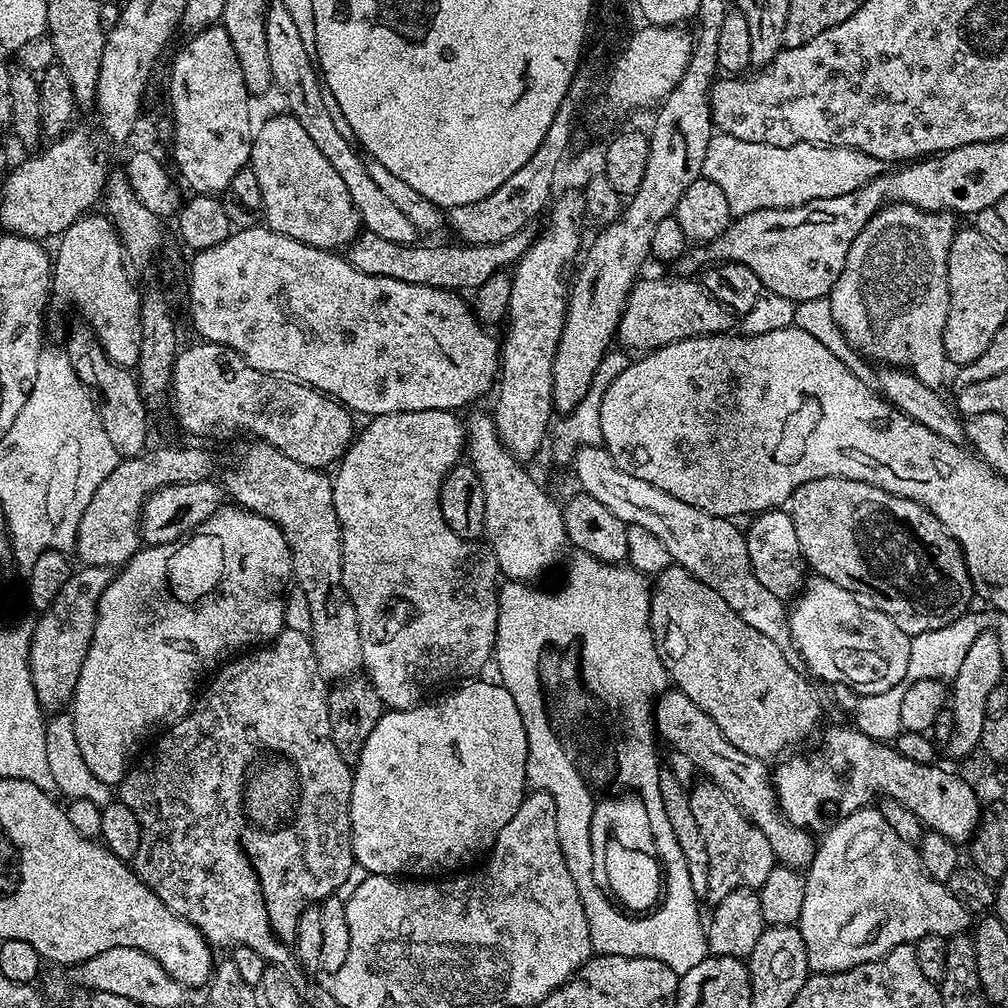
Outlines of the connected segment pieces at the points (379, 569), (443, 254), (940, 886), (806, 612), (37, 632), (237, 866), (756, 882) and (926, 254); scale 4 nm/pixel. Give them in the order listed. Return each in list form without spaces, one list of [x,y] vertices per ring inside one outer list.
[[[422,410],[421,412],[395,412],[371,417],[364,429],[355,433],[348,449],[340,457],[332,476],[332,493],[334,494],[334,510],[338,514],[340,541],[342,542],[342,586],[358,618],[358,630],[362,642],[362,668],[366,679],[378,690],[378,698],[382,698],[385,709],[399,710],[415,708],[425,699],[424,692],[431,688],[440,688],[443,684],[456,686],[461,682],[471,681],[479,677],[484,667],[489,667],[496,647],[496,627],[498,626],[498,569],[496,557],[483,543],[463,540],[446,526],[440,509],[440,487],[451,468],[455,468],[466,448],[466,428],[455,411]]]
[[[535,223],[522,226],[518,234],[506,238],[500,244],[481,244],[479,246],[456,246],[460,248],[420,248],[419,243],[399,244],[367,230],[348,245],[346,259],[362,274],[378,278],[398,278],[398,282],[410,282],[418,286],[443,288],[445,290],[476,290],[493,272],[505,266],[515,265],[517,259],[536,241],[538,228]]]
[[[879,807],[859,808],[849,816],[840,816],[833,824],[836,825],[823,833],[804,876],[806,898],[802,898],[798,927],[802,942],[806,942],[806,958],[813,973],[850,970],[890,954],[894,946],[915,945],[924,936],[951,938],[967,929],[964,927],[970,915],[968,905],[950,894],[947,883],[933,880],[922,870],[919,851],[890,830],[890,822],[882,818]]]
[[[809,579],[803,585],[798,599],[791,605],[788,618],[793,642],[801,652],[807,669],[825,680],[825,685],[845,683],[861,696],[869,696],[899,688],[905,683],[910,666],[910,637],[898,630],[898,626],[894,626],[894,622],[890,622],[886,614],[869,606],[856,593],[829,580]]]
[[[80,566],[69,575],[68,581],[58,590],[58,598],[46,609],[39,613],[36,625],[31,625],[30,639],[28,642],[28,661],[30,662],[30,678],[34,682],[34,694],[40,707],[45,713],[60,712],[72,703],[72,695],[76,693],[78,686],[78,674],[82,674],[82,662],[86,662],[86,654],[90,650],[90,642],[96,625],[96,607],[100,601],[100,595],[106,590],[106,586],[114,579],[111,568],[99,568],[98,566]]]
[[[285,627],[283,632],[276,635],[275,640],[239,658],[229,659],[215,676],[216,681],[205,692],[201,691],[197,695],[192,711],[171,725],[151,745],[152,753],[140,765],[137,763],[118,785],[118,799],[130,806],[130,810],[134,810],[134,818],[138,818],[138,826],[142,826],[142,842],[138,842],[138,854],[130,864],[137,878],[146,886],[150,886],[150,890],[154,890],[154,894],[162,898],[162,902],[175,916],[193,924],[209,944],[225,950],[236,946],[250,946],[250,950],[262,954],[262,958],[269,965],[281,968],[286,976],[292,976],[291,984],[296,984],[296,988],[304,988],[304,980],[300,980],[300,976],[305,969],[300,967],[300,961],[296,959],[294,951],[296,924],[305,908],[339,893],[339,888],[347,882],[348,875],[351,874],[352,868],[354,869],[350,811],[354,772],[342,758],[342,754],[338,754],[334,738],[330,734],[329,689],[318,670],[309,634],[298,633],[297,630]]]
[[[697,783],[688,797],[690,810],[702,830],[702,842],[706,842],[706,855],[710,858],[707,899],[718,902],[726,898],[726,894],[737,892],[740,888],[759,890],[762,882],[770,878],[770,870],[778,864],[766,834],[745,818],[744,811],[717,784],[703,783]]]
[[[903,202],[885,203],[880,211],[875,212],[870,222],[866,222],[862,234],[858,234],[858,238],[854,238],[854,246],[850,246],[846,266],[828,296],[830,306],[833,307],[834,322],[843,329],[844,336],[853,349],[859,350],[865,357],[868,355],[872,360],[881,360],[879,362],[881,365],[905,369],[929,386],[940,386],[944,380],[944,371],[950,368],[950,361],[944,345],[944,327],[948,313],[948,259],[950,258],[952,239],[956,237],[958,231],[958,225],[952,220],[955,219],[946,212],[923,212],[921,208],[915,208],[913,204]]]

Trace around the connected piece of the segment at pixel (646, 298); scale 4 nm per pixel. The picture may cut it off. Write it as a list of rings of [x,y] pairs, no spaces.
[[[680,278],[684,280],[644,280],[633,284],[628,294],[628,305],[620,315],[620,326],[618,329],[619,343],[624,343],[625,349],[637,348],[637,353],[647,354],[655,349],[664,348],[673,344],[676,340],[685,340],[691,336],[718,336],[733,331],[732,309],[719,304],[718,301],[704,289],[703,283],[692,281],[692,278]]]

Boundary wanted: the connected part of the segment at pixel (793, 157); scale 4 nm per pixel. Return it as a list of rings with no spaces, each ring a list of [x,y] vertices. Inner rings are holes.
[[[713,134],[710,146],[706,146],[702,176],[721,187],[733,217],[738,217],[763,208],[793,208],[818,198],[850,194],[885,172],[885,161],[853,148],[831,148],[828,144],[795,144],[783,148]]]

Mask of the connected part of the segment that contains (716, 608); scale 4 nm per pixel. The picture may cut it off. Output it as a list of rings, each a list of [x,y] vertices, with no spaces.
[[[670,566],[659,573],[654,580],[651,614],[652,637],[656,639],[656,649],[668,671],[669,681],[679,692],[686,694],[698,710],[710,714],[714,726],[718,726],[738,750],[746,750],[746,754],[754,754],[754,758],[772,762],[792,750],[787,748],[802,743],[819,726],[820,700],[807,680],[808,676],[790,666],[770,639],[747,625],[698,577],[679,566]]]

